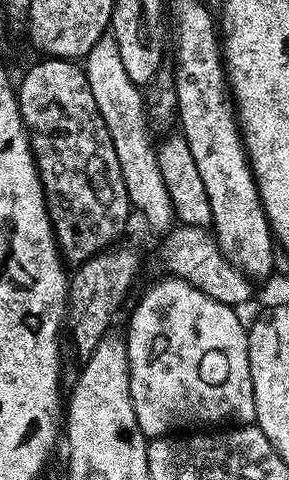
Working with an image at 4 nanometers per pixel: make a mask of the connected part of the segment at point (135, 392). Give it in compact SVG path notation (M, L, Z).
M169 276L168 281L160 281L152 285L144 293L140 306L132 313L128 321L128 374L130 375L130 395L134 403L134 415L138 419L138 427L149 439L166 437L177 431L212 431L217 427L239 427L251 425L256 420L256 408L254 407L254 391L250 379L250 359L248 358L248 329L240 322L240 317L235 308L230 305L218 303L218 299L210 299L198 287L194 287L188 281L181 281L178 277Z

